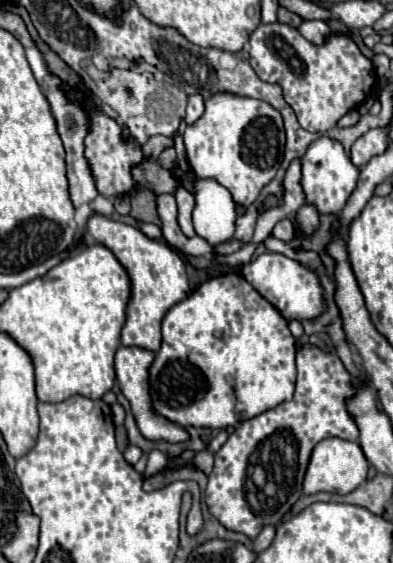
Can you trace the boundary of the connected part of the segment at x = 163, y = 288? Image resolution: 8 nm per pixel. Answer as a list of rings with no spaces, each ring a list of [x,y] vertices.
[[[92,213],[88,217],[86,233],[76,241],[80,245],[100,243],[106,249],[114,253],[114,257],[122,263],[122,267],[128,271],[132,293],[126,307],[126,323],[122,327],[122,345],[136,345],[150,351],[160,349],[160,323],[166,311],[176,305],[178,301],[186,299],[190,293],[188,277],[186,277],[186,265],[182,255],[172,249],[164,241],[148,239],[142,231],[138,231],[132,225],[106,219],[100,213]]]

